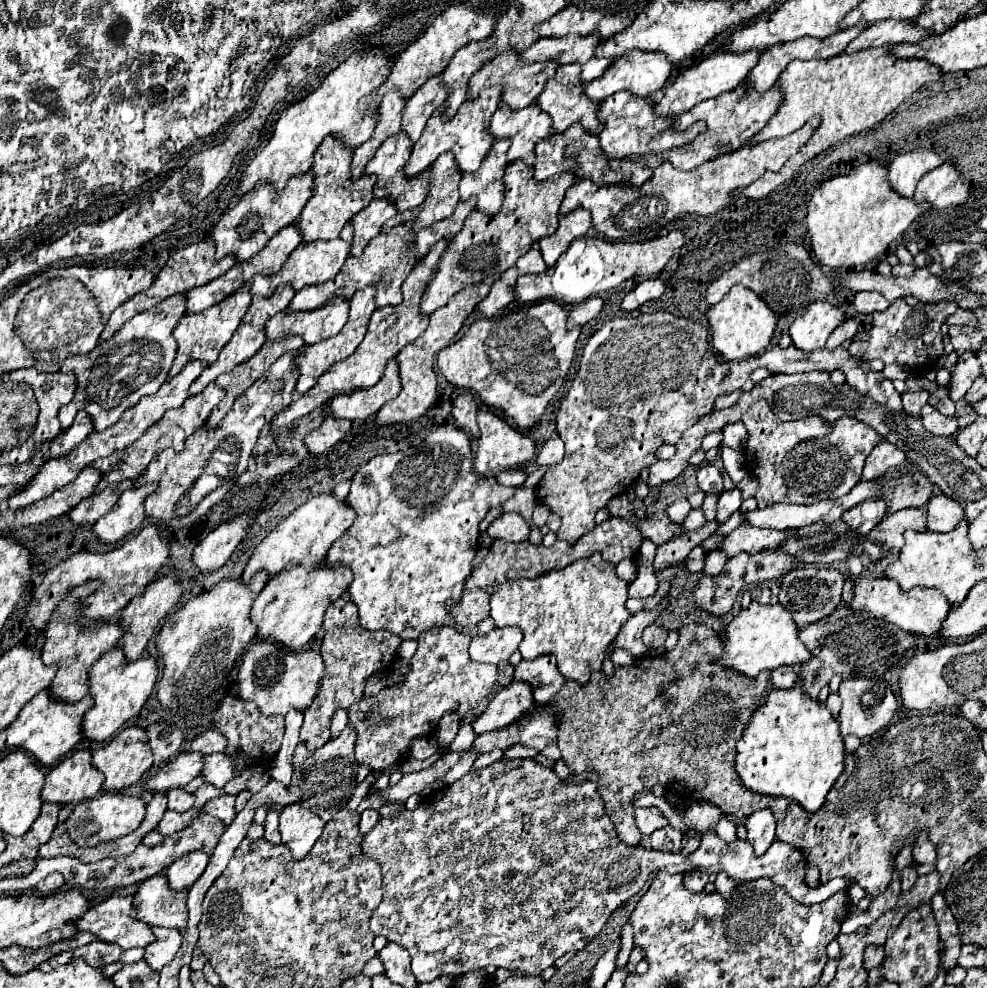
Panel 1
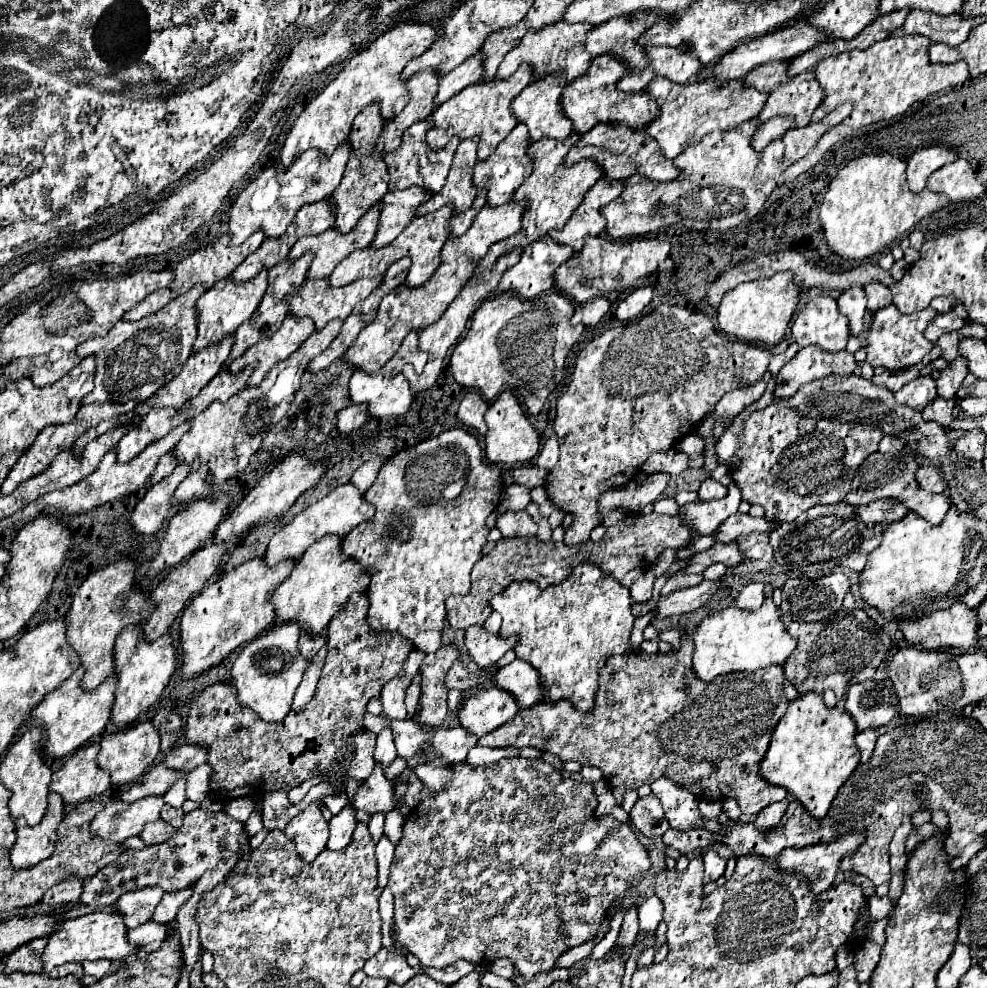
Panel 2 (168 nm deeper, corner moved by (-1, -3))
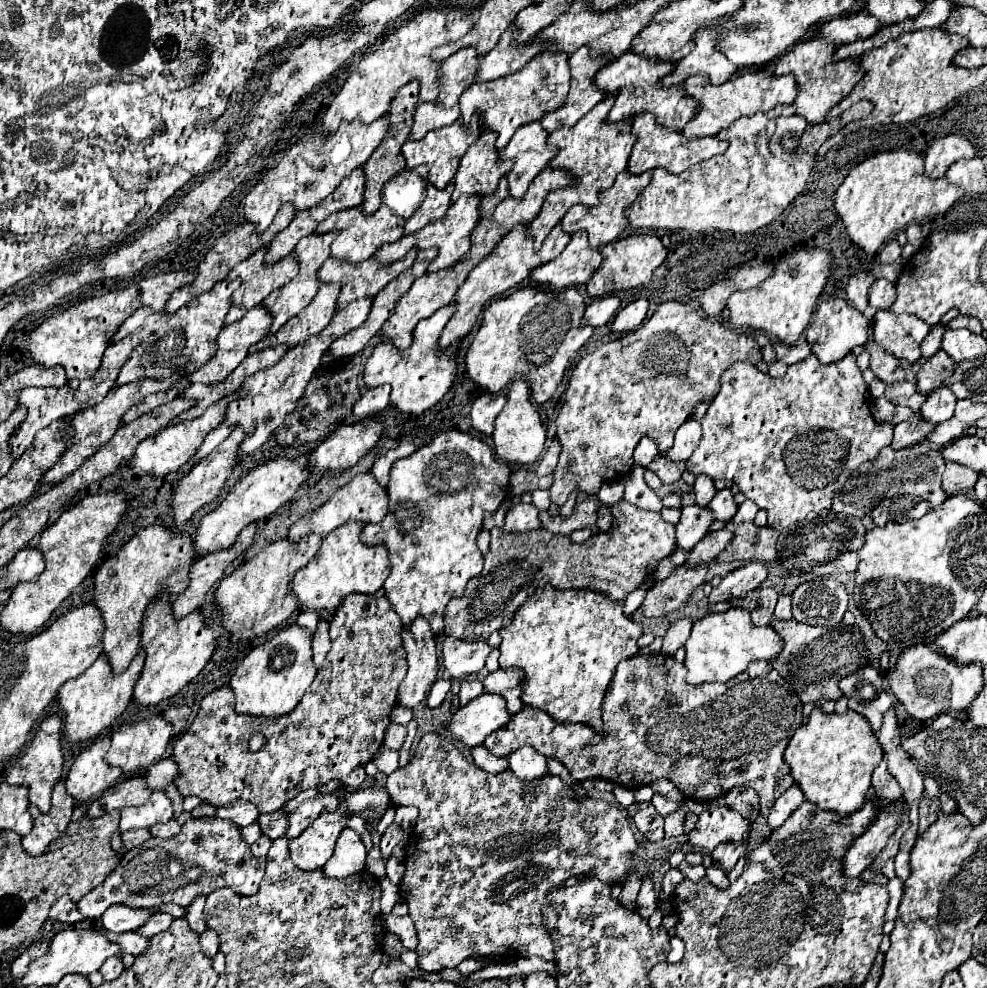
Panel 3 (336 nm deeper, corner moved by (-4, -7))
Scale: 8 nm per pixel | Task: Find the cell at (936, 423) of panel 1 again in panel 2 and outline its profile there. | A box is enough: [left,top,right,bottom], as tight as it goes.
[923,398,955,426]

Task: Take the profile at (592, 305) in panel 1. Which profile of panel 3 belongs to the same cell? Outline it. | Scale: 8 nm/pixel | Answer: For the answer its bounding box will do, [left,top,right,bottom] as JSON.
[582,296,620,326]

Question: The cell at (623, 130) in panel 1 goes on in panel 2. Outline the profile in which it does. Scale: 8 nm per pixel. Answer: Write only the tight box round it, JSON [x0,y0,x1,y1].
[643,76,767,158]

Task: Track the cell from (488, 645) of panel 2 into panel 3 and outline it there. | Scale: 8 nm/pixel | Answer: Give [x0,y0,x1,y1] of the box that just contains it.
[442,636,492,678]

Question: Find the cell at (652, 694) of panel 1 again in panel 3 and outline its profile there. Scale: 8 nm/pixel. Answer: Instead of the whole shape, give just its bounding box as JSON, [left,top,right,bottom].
[484,656,804,816]

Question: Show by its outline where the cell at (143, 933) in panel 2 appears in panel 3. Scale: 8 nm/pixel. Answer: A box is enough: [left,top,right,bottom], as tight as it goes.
[106,930,148,956]

